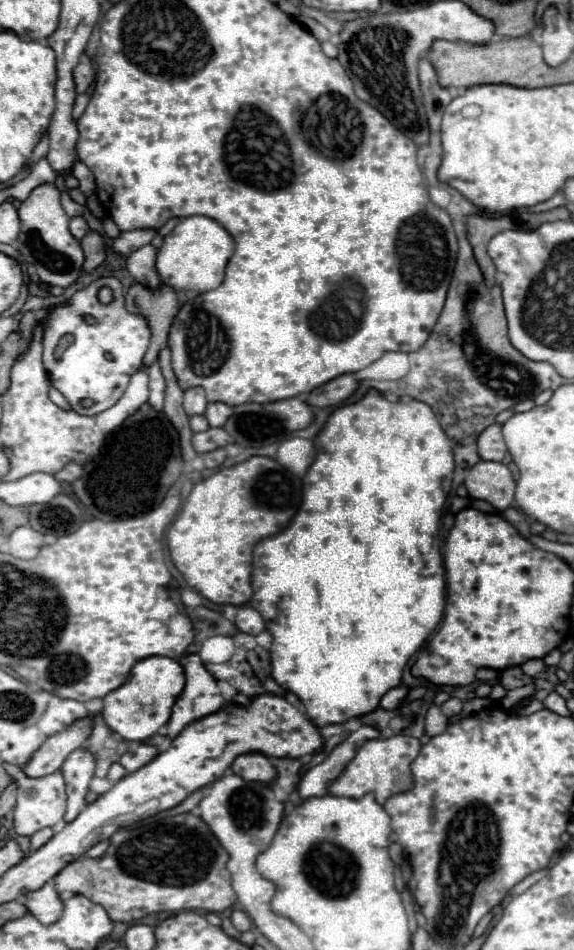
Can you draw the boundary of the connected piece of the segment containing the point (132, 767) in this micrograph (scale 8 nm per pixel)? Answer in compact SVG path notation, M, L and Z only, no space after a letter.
M133 743L131 749L121 757L121 765L127 771L137 771L137 767L143 767L145 763L149 763L149 759L153 759L153 755L159 755L159 751L153 745L147 743Z

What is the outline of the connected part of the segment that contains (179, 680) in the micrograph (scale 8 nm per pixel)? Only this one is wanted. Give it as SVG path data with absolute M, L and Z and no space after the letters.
M149 657L141 659L133 665L129 679L103 697L103 721L123 739L129 741L145 741L155 735L161 725L167 723L171 715L171 705L179 697L185 685L185 673L179 661L171 657Z

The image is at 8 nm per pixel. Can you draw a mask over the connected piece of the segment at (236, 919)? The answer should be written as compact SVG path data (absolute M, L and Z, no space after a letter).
M235 909L231 913L231 921L233 921L233 925L235 925L237 931L249 931L251 929L251 919L243 911L239 911L239 909Z

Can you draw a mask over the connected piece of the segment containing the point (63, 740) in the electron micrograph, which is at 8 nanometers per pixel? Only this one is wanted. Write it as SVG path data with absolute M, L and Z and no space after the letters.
M81 717L61 733L55 733L51 739L47 739L31 757L31 761L23 767L23 771L29 777L45 777L61 769L67 755L75 749L79 749L91 735L93 719Z

